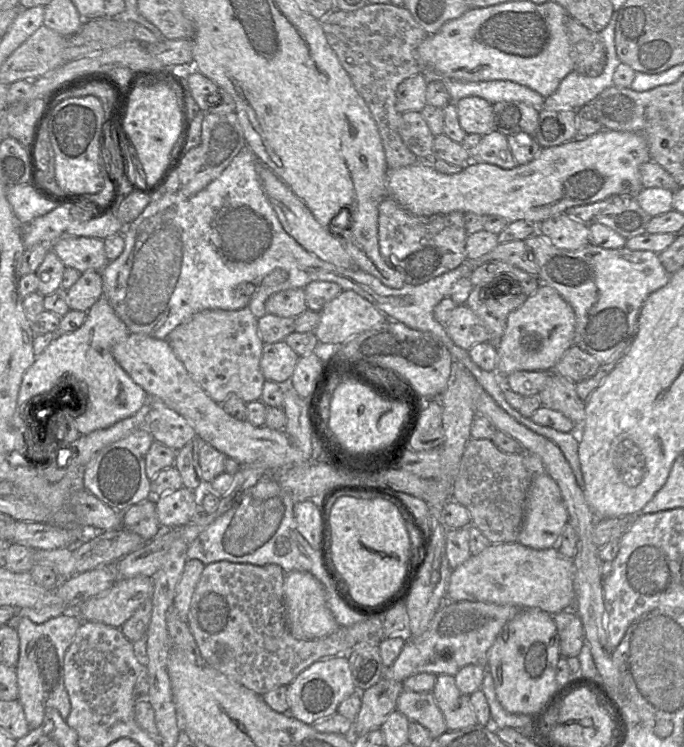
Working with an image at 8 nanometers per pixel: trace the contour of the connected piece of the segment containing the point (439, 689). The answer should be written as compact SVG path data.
M447 674L436 676L432 695L443 714L447 731L455 731L477 724L469 695L463 694L457 688L454 676Z

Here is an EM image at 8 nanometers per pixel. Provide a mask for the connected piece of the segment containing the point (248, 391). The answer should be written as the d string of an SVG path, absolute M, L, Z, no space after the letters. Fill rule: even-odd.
M248 307L234 311L203 310L177 326L166 340L193 381L212 400L222 404L228 394L234 393L248 403L260 400L266 380L260 369L264 342L257 323Z

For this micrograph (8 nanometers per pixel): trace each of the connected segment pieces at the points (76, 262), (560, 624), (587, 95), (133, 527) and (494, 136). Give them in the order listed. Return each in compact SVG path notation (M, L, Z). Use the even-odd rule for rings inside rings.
M69 237L56 242L51 248L65 267L80 273L101 271L107 264L104 241L93 237Z
M562 610L551 614L557 628L560 656L577 657L584 643L584 631L575 610Z
M613 11L609 23L599 32L607 56L603 72L599 76L588 77L573 70L561 81L556 91L545 98L540 110L577 110L591 103L604 89L613 85L614 72L622 63L615 47L616 20L617 12Z
M148 498L130 506L122 513L122 527L137 533L145 542L161 533L161 525L156 513L154 498Z
M499 131L482 136L475 161L497 165L504 169L512 169L518 165L509 148L507 136Z

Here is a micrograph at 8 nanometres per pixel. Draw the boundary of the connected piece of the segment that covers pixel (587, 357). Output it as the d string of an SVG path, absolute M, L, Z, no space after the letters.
M573 345L549 373L578 383L594 376L599 368L600 363L593 356Z

